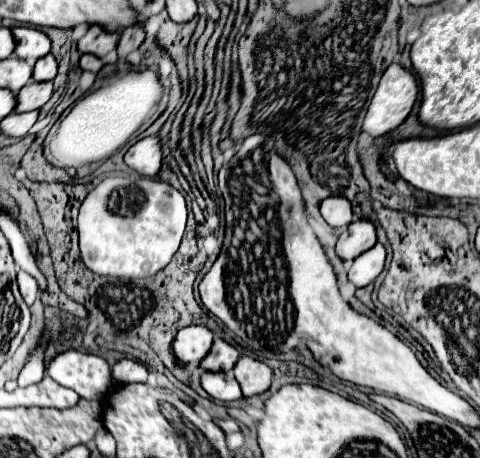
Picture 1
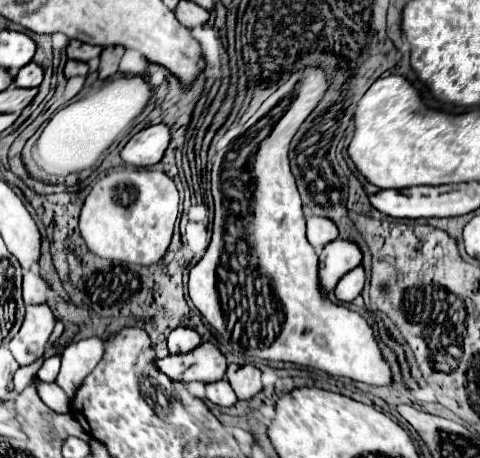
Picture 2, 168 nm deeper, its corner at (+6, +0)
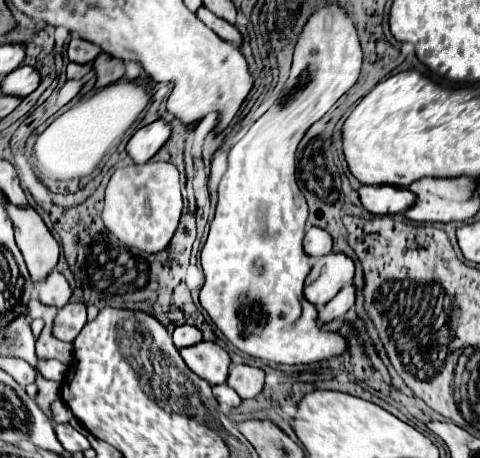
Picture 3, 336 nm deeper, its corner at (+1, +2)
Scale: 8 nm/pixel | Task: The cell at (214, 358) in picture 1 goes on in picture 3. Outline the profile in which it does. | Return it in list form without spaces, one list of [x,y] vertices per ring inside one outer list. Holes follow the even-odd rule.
[[[199,342],[189,348],[181,348],[181,356],[187,366],[207,380],[211,386],[223,384],[229,374],[229,354],[215,342]]]

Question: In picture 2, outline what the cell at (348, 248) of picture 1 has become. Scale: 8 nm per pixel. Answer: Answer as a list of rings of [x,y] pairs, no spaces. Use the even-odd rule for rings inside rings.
[[[336,238],[322,248],[320,254],[320,284],[322,290],[332,292],[336,282],[352,268],[362,262],[362,250],[356,242],[346,242],[344,238]]]

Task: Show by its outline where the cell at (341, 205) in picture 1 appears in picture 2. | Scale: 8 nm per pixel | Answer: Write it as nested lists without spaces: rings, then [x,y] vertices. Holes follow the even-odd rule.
[[[322,216],[308,218],[308,242],[314,248],[326,246],[336,236],[338,236],[338,226],[334,226],[334,222],[330,222],[330,218],[322,218]]]

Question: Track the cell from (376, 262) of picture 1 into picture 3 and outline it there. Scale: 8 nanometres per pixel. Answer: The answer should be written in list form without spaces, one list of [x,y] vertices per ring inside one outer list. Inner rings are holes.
[[[349,284],[345,288],[339,290],[339,294],[319,310],[319,322],[327,324],[331,320],[337,320],[337,318],[343,318],[345,312],[355,304],[355,288]]]

